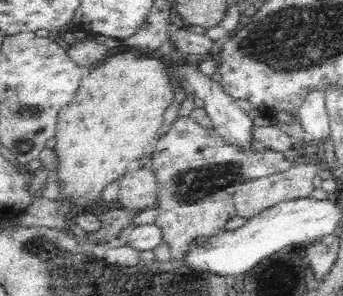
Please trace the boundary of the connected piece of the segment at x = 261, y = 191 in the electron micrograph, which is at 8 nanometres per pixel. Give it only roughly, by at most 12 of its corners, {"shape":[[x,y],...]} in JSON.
{"shape":[[302,162],[245,180],[233,194],[249,219],[284,200],[306,198],[314,170]]}

